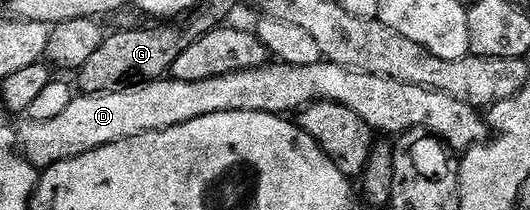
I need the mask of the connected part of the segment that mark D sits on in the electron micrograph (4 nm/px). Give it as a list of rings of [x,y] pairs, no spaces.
[[[267,62],[260,68],[220,74],[216,78],[206,78],[200,82],[161,78],[146,83],[131,83],[127,87],[106,93],[75,95],[74,100],[68,102],[68,107],[57,118],[48,118],[48,122],[27,119],[26,125],[17,129],[18,148],[29,164],[45,170],[56,162],[88,154],[105,144],[127,140],[139,136],[141,132],[168,130],[172,126],[204,118],[204,114],[267,112],[281,116],[297,113],[322,100],[331,100],[334,104],[352,110],[352,114],[356,114],[356,118],[364,118],[366,125],[373,128],[375,133],[401,134],[411,130],[425,130],[438,137],[447,149],[458,154],[464,154],[474,145],[483,143],[488,136],[488,124],[483,117],[482,120],[478,117],[481,116],[479,109],[443,92],[405,84],[392,78],[344,70],[344,66],[329,62],[312,66]]]

